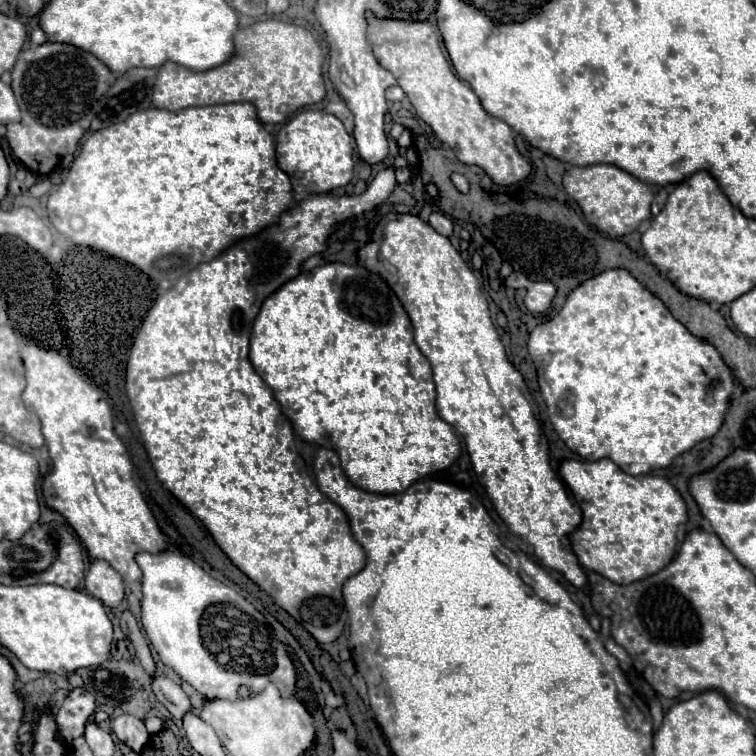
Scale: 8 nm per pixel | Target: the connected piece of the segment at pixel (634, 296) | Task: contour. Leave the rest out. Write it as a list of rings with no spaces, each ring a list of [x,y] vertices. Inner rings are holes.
[[[626,269],[602,271],[600,275],[582,281],[574,291],[570,291],[560,313],[532,329],[530,339],[528,339],[528,351],[530,351],[530,357],[538,371],[538,385],[540,385],[542,397],[546,401],[550,423],[556,429],[556,433],[564,439],[564,443],[588,461],[608,457],[624,473],[630,473],[630,475],[646,475],[652,469],[668,467],[674,457],[692,449],[698,441],[712,437],[724,423],[726,411],[730,407],[730,395],[738,385],[736,377],[732,377],[732,369],[728,369],[728,365],[724,363],[724,359],[720,357],[716,347],[708,345],[708,341],[688,333],[688,329],[684,329],[684,325],[680,325],[680,321],[676,321],[672,317],[672,313],[668,313],[668,307],[654,293],[644,289],[644,285],[640,285],[640,281],[636,281],[636,277],[632,277]]]

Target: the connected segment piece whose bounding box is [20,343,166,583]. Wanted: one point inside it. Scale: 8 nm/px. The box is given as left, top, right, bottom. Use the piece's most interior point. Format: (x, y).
(91, 484)

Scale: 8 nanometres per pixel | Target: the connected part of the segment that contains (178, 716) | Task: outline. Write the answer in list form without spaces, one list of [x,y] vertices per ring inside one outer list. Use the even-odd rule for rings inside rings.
[[[164,675],[152,677],[152,689],[154,689],[154,695],[158,697],[158,701],[172,713],[172,717],[176,721],[182,721],[184,713],[192,711],[188,695],[182,691],[182,687],[178,683],[170,681],[168,677],[164,677]]]

